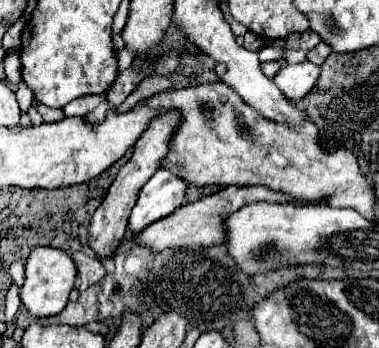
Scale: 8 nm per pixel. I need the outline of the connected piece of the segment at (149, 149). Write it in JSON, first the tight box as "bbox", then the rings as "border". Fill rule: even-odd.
{"bbox":[88,112,180,260],"border":[[[168,112],[168,114],[162,114],[158,116],[150,126],[148,130],[140,136],[140,140],[136,142],[134,146],[134,154],[132,158],[128,160],[128,164],[122,166],[122,170],[118,172],[118,178],[114,180],[114,184],[110,186],[108,190],[108,196],[104,198],[104,202],[98,206],[98,210],[94,212],[90,224],[88,224],[88,244],[90,248],[96,252],[96,256],[100,260],[104,258],[112,258],[116,248],[120,246],[120,242],[126,238],[126,226],[128,226],[128,216],[130,216],[130,210],[134,208],[136,204],[136,198],[138,198],[138,192],[140,188],[152,178],[152,174],[160,168],[160,162],[162,158],[166,156],[166,150],[168,150],[168,142],[176,130],[180,122],[180,114],[178,112]]]}

